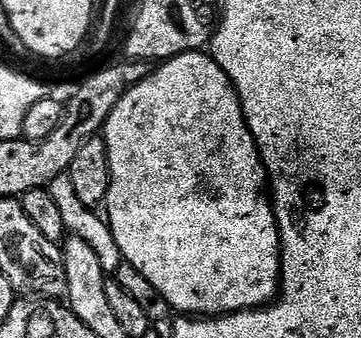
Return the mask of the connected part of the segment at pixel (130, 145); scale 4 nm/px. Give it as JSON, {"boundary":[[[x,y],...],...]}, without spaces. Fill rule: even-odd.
{"boundary":[[[206,52],[178,53],[171,60],[162,62],[141,83],[134,85],[113,107],[101,136],[107,145],[111,182],[105,202],[105,220],[111,228],[113,239],[120,248],[120,255],[171,304],[179,315],[194,315],[196,318],[221,317],[224,313],[239,313],[243,309],[258,309],[274,302],[279,291],[281,276],[281,250],[279,247],[279,225],[275,222],[275,210],[269,196],[267,170],[259,157],[253,135],[243,118],[239,95],[221,67]]]}

